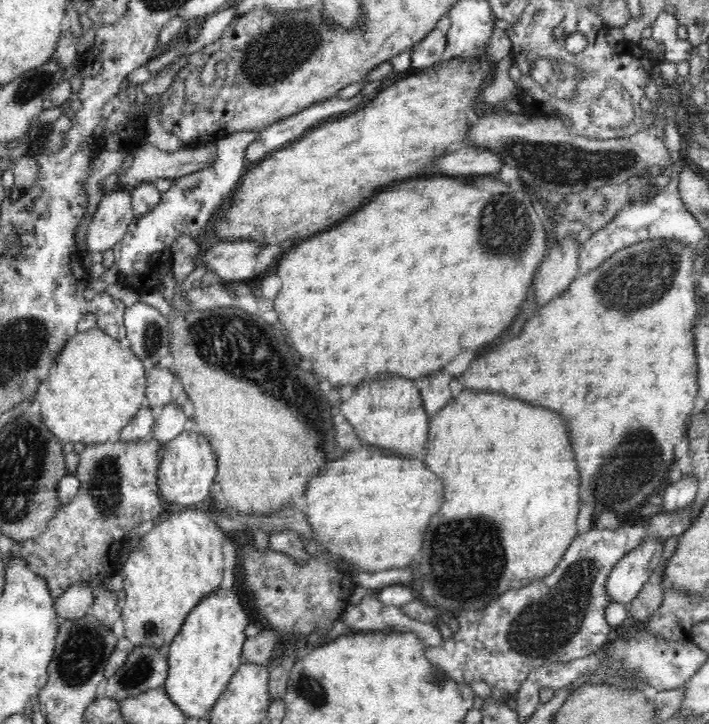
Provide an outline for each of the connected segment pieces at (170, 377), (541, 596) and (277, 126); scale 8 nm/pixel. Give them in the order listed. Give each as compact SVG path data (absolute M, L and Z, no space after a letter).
M156 363L147 371L146 404L158 410L172 402L171 389L174 386L174 374L169 367Z
M690 506L690 508L673 511L672 514L664 512L655 514L653 517L644 519L640 524L624 524L616 530L593 528L584 534L579 534L563 554L559 565L550 574L531 579L520 586L510 587L505 593L498 595L498 598L487 602L481 609L466 609L460 612L460 620L457 618L452 637L442 641L442 650L430 650L430 644L426 642L426 624L416 622L416 619L408 617L400 608L382 606L377 600L371 598L370 594L359 604L348 603L338 619L356 630L411 632L422 641L425 657L432 666L446 673L450 680L457 682L460 686L483 680L490 690L506 690L515 697L520 685L534 668L540 668L546 663L568 662L598 653L609 642L615 630L608 624L604 611L611 601L605 589L610 571L621 558L624 558L630 550L640 546L642 542L649 539L666 541L671 536L682 538L691 524Z
M359 93L348 99L333 96L332 98L324 99L313 104L311 107L306 108L306 110L294 114L294 116L284 118L284 120L280 122L274 122L272 126L266 126L266 128L259 133L259 138L252 141L248 148L246 148L246 162L252 164L254 161L263 159L269 153L282 149L291 142L302 138L302 135L312 128L319 126L321 123L326 123L326 120L332 118L332 116L338 116L338 114L340 116L340 114L353 113L354 110L360 110L362 102L366 102L366 100L368 100L368 96Z

